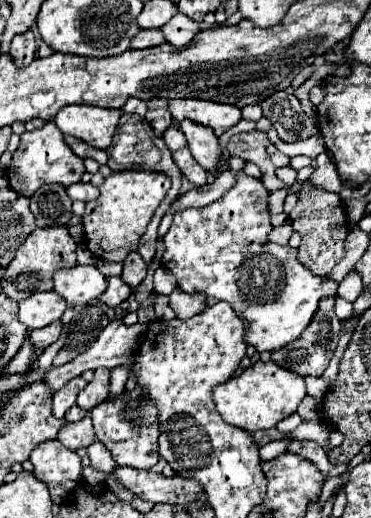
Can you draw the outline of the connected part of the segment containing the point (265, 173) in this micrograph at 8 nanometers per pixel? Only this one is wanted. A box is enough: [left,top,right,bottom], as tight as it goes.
[228,130,286,190]

